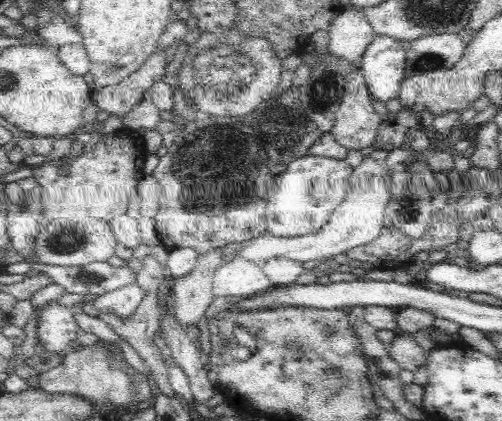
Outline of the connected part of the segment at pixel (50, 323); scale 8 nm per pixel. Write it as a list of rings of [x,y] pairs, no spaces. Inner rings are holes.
[[[51,299],[41,308],[39,316],[37,328],[44,348],[54,355],[67,350],[68,342],[79,331],[72,309]]]

